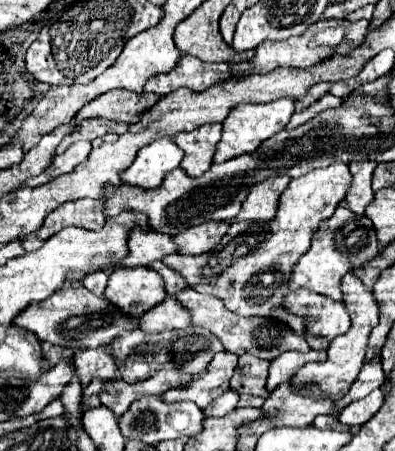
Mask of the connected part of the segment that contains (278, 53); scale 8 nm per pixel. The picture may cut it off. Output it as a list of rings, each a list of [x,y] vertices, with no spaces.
[[[320,20],[316,24],[312,24],[304,34],[290,38],[290,40],[282,40],[282,42],[274,42],[274,40],[266,40],[256,48],[256,54],[252,58],[252,72],[256,74],[268,74],[270,70],[278,68],[278,66],[288,66],[288,68],[310,68],[326,58],[330,58],[332,54],[338,52],[340,44],[344,40],[344,30],[348,30],[348,52],[354,50],[354,46],[358,46],[360,42],[364,42],[366,34],[368,34],[368,22],[360,20],[360,22],[348,22],[348,20]]]

